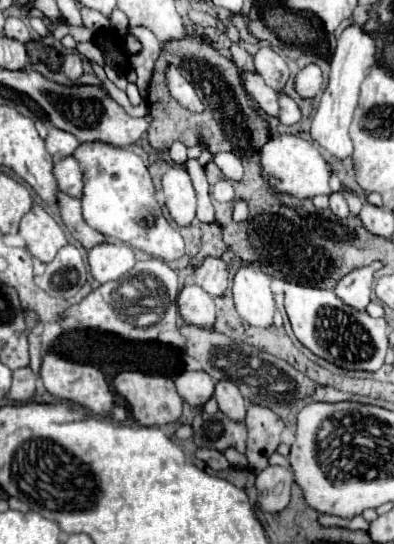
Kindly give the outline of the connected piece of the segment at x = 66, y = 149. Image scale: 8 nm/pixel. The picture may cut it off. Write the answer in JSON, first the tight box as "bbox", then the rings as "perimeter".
{"bbox":[46,127,80,161],"perimeter":[[[52,127],[48,137],[46,137],[46,149],[56,161],[72,155],[78,145],[80,145],[80,141],[72,133],[66,133],[66,131],[56,129],[56,127]]]}

